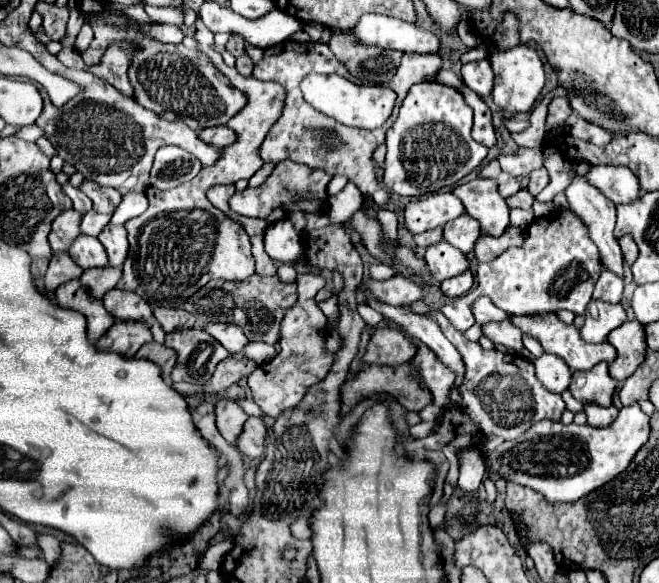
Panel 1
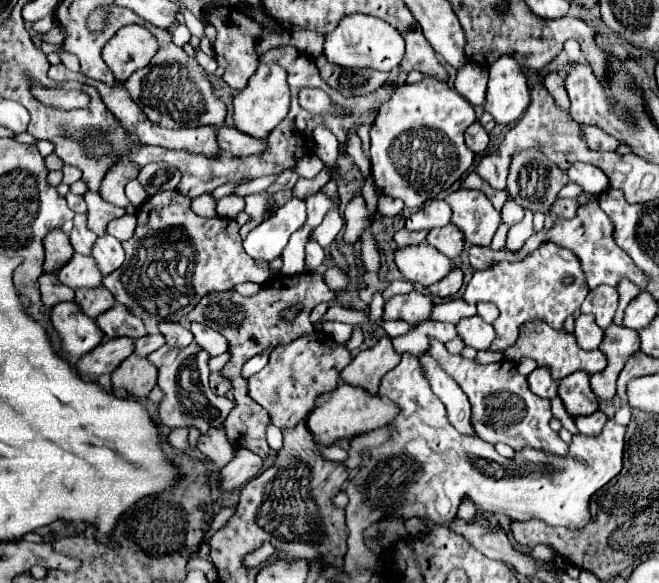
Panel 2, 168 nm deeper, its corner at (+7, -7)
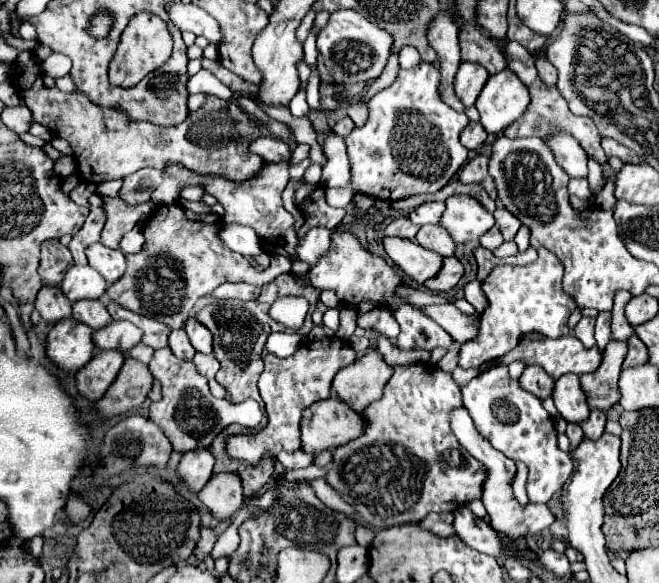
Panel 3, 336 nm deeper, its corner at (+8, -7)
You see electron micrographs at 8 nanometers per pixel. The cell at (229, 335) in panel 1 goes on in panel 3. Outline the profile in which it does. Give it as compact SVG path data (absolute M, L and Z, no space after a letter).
M190 317L184 323L184 331L192 343L192 347L200 353L212 353L212 335L208 333L208 329L194 317Z

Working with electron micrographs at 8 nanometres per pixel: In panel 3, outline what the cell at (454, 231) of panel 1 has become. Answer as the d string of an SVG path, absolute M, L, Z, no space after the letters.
M422 225L418 235L416 235L416 241L422 247L426 247L430 251L436 251L442 257L454 255L454 249L456 249L456 243L446 233L446 229L442 229L442 225Z

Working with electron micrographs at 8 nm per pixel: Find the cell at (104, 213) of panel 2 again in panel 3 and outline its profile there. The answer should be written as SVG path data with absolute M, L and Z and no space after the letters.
M104 197L104 209L106 209L108 221L104 225L100 243L110 249L120 249L120 239L124 237L124 233L132 231L142 219L144 205L130 207L122 203L122 199L118 197Z

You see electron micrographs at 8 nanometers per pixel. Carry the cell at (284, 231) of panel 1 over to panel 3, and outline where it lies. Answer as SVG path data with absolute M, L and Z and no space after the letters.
M224 223L218 237L228 249L232 249L244 257L254 257L254 255L262 253L262 247L258 245L258 235L254 233L254 229L250 229L246 225Z

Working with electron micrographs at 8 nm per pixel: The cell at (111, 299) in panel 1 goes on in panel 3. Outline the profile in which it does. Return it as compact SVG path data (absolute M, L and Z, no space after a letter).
M112 321L106 329L94 331L92 335L98 349L118 349L128 355L128 351L140 343L142 329L128 321Z

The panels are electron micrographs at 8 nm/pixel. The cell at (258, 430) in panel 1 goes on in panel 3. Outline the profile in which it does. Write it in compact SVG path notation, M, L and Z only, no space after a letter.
M218 473L202 487L198 499L210 509L214 519L228 521L244 503L244 493L238 477L234 477L232 473Z

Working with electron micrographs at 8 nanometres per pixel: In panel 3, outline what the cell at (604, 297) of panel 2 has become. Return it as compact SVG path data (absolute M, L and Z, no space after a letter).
M600 313L596 317L596 347L604 351L606 343L612 339L610 335L610 313Z

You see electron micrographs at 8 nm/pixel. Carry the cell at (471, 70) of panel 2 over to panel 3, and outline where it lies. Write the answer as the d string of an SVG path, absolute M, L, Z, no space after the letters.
M462 63L456 79L454 79L454 91L456 97L466 105L474 105L484 83L488 81L488 71L482 65L474 65L474 63Z

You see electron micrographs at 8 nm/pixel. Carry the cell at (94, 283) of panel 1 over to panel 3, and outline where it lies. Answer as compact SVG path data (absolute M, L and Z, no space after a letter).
M78 301L78 305L74 305L72 317L76 321L88 325L94 331L106 327L112 321L112 317L106 311L106 305L102 301Z

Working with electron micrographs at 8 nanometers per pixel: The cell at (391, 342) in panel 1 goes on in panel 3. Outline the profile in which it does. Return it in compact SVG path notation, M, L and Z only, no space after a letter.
M378 349L368 351L354 365L342 369L332 383L336 395L356 413L382 397L384 385L392 377L392 367L384 363Z

